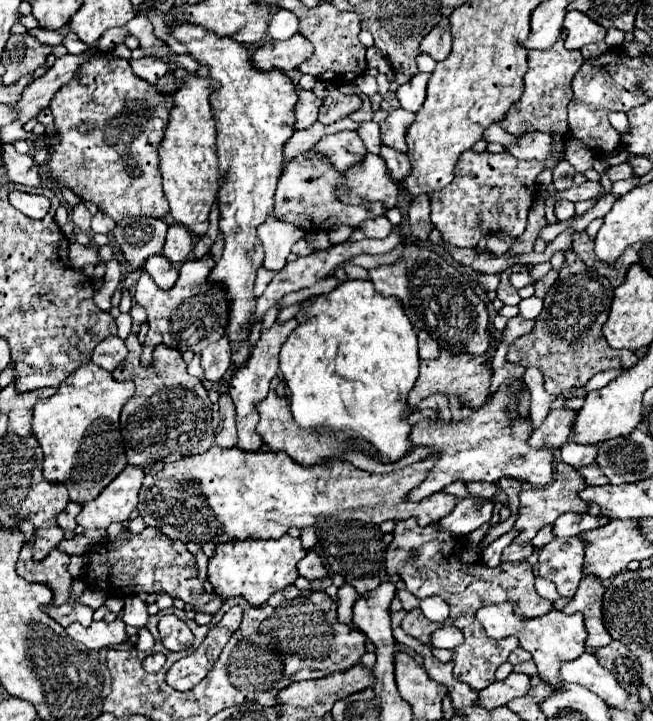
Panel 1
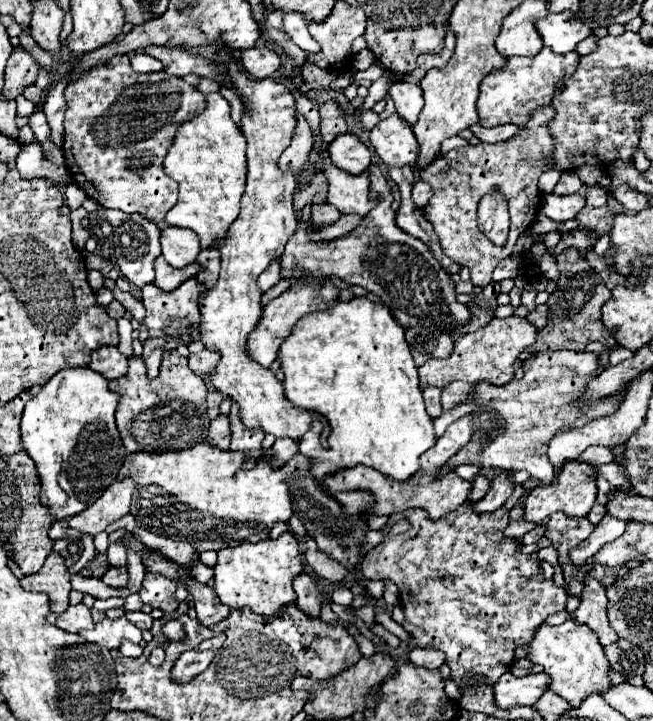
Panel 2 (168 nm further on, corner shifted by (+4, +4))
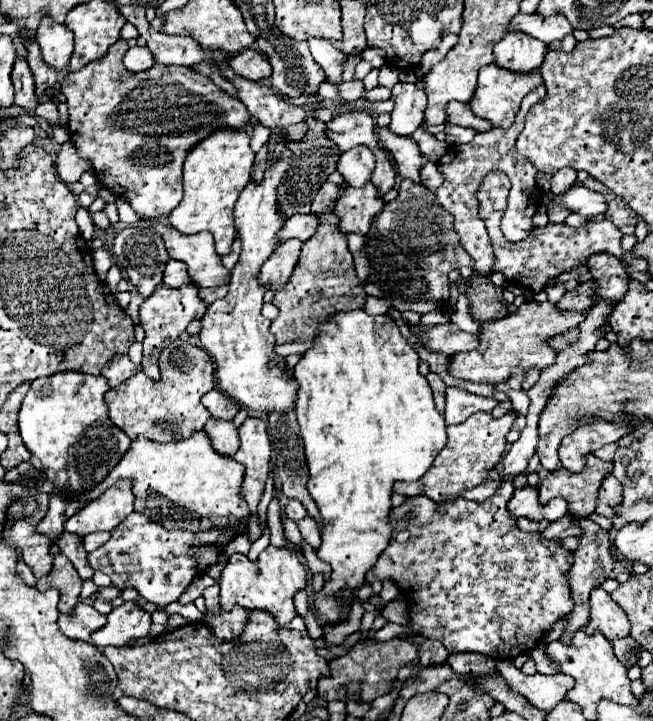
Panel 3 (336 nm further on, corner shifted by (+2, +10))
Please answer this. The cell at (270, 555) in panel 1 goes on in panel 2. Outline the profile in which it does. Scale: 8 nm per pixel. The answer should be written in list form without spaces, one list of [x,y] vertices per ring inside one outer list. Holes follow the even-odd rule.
[[[282,533],[278,539],[242,543],[238,547],[228,547],[218,553],[218,565],[214,567],[214,591],[220,601],[232,609],[250,607],[258,615],[280,617],[284,607],[296,601],[292,589],[294,577],[302,573],[302,553],[300,543],[292,533]]]

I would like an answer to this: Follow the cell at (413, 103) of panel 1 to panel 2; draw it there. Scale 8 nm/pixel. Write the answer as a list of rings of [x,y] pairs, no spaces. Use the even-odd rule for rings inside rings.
[[[396,81],[392,87],[390,87],[390,93],[388,93],[396,105],[396,113],[412,127],[422,111],[422,91],[418,85],[414,83],[406,83],[406,81]]]

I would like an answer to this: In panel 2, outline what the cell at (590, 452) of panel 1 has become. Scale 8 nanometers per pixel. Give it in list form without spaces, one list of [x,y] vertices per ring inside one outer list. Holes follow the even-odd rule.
[[[588,447],[580,457],[578,461],[584,461],[584,463],[590,463],[594,467],[598,465],[604,465],[604,463],[612,463],[616,459],[614,451],[608,449],[608,447]]]

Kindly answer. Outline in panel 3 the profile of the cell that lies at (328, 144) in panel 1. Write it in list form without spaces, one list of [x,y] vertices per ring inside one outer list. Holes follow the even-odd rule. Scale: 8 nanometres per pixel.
[[[358,145],[358,147],[354,147],[354,149],[340,155],[338,171],[340,171],[340,175],[344,177],[344,181],[348,185],[362,187],[370,181],[374,165],[376,165],[374,153],[368,147]]]

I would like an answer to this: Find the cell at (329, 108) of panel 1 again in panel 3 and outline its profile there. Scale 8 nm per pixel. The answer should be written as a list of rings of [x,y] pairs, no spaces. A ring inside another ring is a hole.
[[[308,117],[308,133],[302,139],[302,143],[288,143],[292,151],[292,161],[290,169],[286,171],[282,185],[278,187],[278,205],[286,217],[292,217],[296,213],[310,213],[310,203],[318,189],[324,185],[328,175],[336,171],[338,159],[340,159],[340,149],[326,137],[326,123],[318,121],[314,117]]]

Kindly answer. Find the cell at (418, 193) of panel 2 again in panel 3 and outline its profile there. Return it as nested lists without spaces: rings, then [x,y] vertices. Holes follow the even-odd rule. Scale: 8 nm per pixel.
[[[428,161],[428,163],[422,167],[422,171],[420,171],[420,183],[422,183],[426,189],[436,191],[436,189],[442,185],[442,181],[444,181],[444,177],[442,177],[442,173],[436,169],[436,163]]]

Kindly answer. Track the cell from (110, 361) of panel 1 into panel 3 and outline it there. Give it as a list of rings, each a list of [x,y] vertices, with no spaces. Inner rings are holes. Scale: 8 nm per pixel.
[[[116,355],[114,359],[110,359],[106,363],[106,367],[102,369],[102,375],[108,379],[110,387],[120,385],[122,381],[130,379],[136,373],[136,365],[130,361],[128,355]]]

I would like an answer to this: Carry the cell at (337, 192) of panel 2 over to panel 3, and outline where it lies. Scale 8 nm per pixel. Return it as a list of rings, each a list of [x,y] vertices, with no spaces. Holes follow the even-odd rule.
[[[372,183],[356,189],[356,187],[344,187],[344,193],[336,201],[334,213],[340,219],[340,231],[348,233],[360,233],[366,235],[370,231],[372,219],[382,211],[384,201],[378,197],[376,187]]]

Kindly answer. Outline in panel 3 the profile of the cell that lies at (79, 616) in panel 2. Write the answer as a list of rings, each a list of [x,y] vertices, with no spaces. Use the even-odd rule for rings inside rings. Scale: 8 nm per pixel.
[[[78,603],[70,615],[58,617],[60,631],[70,639],[90,641],[90,633],[100,629],[106,623],[106,617],[100,615],[94,607]]]

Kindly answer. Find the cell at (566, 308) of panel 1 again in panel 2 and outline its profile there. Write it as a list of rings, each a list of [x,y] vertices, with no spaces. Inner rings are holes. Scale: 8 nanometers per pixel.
[[[572,249],[562,253],[556,263],[562,277],[558,281],[558,289],[548,299],[548,325],[540,331],[536,343],[532,345],[532,351],[584,351],[586,345],[592,341],[598,341],[606,347],[616,347],[616,339],[608,333],[608,329],[602,323],[602,305],[610,299],[610,289],[604,285],[602,277],[588,265],[586,259],[578,255],[578,251]]]

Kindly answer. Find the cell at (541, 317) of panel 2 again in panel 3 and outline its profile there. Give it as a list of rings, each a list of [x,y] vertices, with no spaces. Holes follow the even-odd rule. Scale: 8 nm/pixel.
[[[586,281],[586,283],[580,283],[576,289],[572,291],[566,291],[562,295],[562,299],[556,303],[558,309],[570,309],[574,313],[586,313],[592,305],[594,305],[594,283],[592,281]]]

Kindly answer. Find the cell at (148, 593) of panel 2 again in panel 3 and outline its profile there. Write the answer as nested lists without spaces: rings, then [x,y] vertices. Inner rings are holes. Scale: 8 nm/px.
[[[130,513],[122,525],[112,529],[112,537],[102,547],[88,553],[88,561],[92,569],[104,571],[116,589],[136,589],[146,601],[164,607],[178,601],[190,581],[208,565],[216,563],[230,539],[232,535],[216,529],[200,533],[168,531],[142,513]]]

